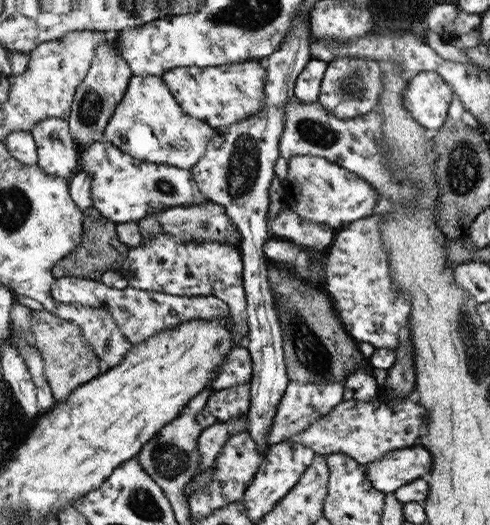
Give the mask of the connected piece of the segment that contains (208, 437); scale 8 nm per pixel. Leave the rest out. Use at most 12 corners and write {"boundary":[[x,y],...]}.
{"boundary":[[247,415],[203,428],[197,475],[213,469],[232,434],[248,431]]}

